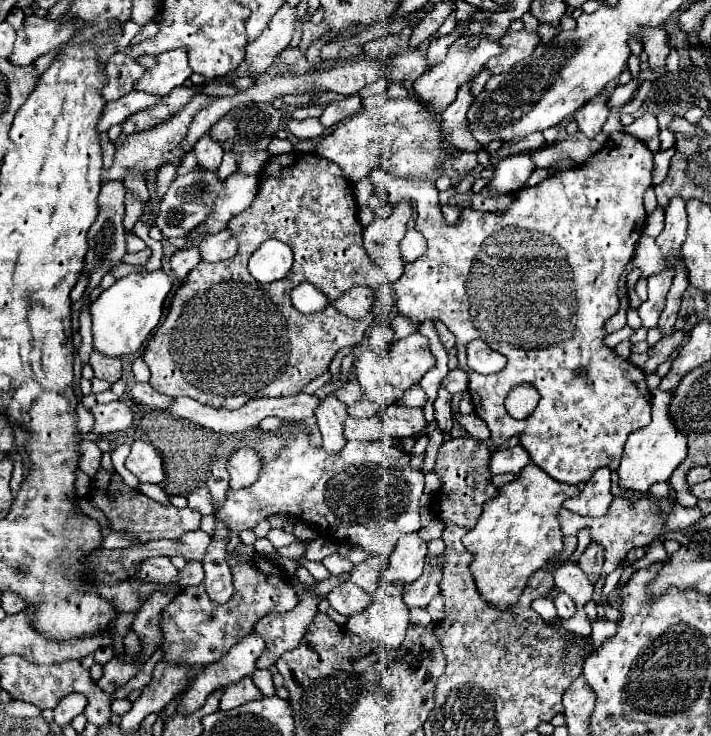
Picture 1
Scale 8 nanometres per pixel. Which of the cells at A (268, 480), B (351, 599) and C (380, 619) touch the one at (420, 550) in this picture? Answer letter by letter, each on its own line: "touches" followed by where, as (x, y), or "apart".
A: touches (402, 537)
B: apart
C: touches (395, 583)

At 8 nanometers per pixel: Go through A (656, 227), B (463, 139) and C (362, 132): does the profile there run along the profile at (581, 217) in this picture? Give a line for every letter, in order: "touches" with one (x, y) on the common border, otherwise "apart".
A: touches (644, 224)
B: apart
C: touches (397, 176)

